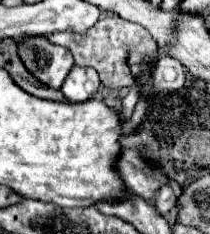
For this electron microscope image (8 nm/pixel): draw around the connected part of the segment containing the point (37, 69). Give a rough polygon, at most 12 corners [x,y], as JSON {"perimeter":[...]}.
{"perimeter":[[24,37],[18,55],[44,85],[60,89],[74,59],[68,49]]}

